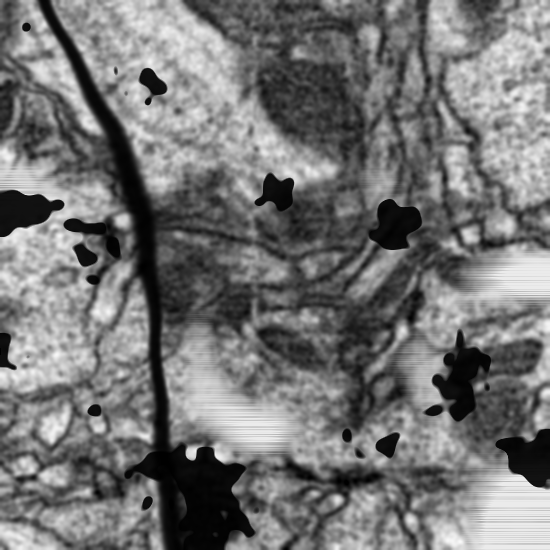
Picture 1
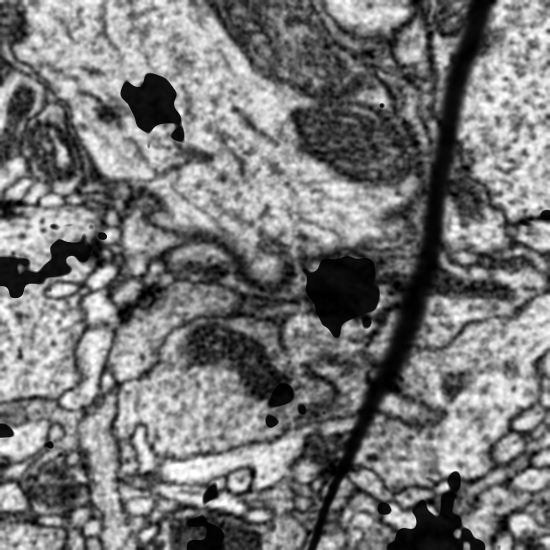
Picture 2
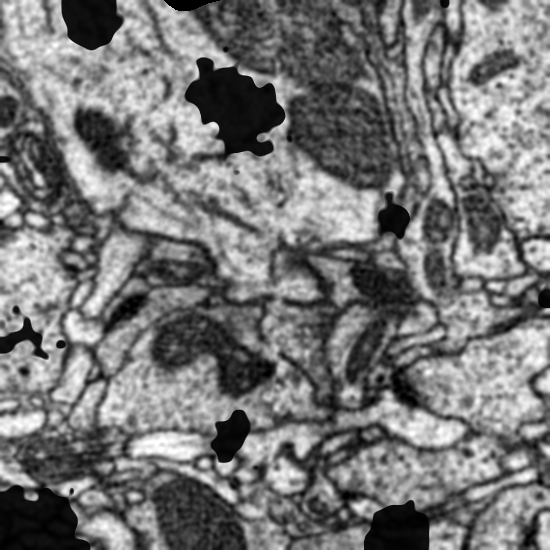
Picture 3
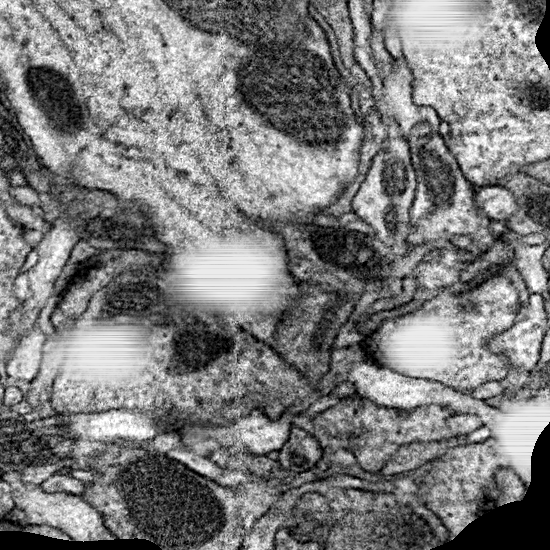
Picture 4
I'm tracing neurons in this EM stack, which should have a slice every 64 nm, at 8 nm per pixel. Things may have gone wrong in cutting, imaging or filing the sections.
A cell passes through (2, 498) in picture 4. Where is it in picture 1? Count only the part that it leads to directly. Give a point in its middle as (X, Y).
(117, 515)

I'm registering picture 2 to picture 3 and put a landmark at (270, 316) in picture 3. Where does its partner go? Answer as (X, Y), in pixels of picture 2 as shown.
(291, 330)

